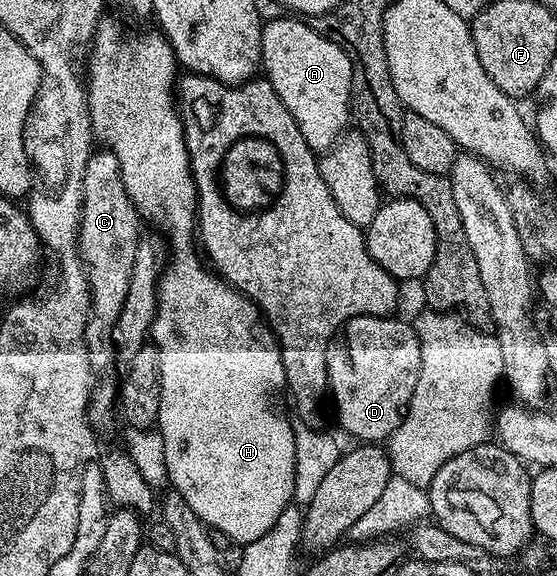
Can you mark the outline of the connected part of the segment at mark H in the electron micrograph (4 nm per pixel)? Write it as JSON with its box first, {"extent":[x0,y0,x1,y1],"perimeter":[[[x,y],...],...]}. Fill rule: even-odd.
{"extent":[85,25,294,544],"perimeter":[[[104,25],[95,31],[94,39],[89,47],[89,53],[85,58],[85,85],[87,88],[87,107],[89,108],[89,120],[91,121],[91,133],[96,143],[102,144],[106,149],[112,150],[117,156],[117,164],[121,180],[125,186],[125,192],[129,200],[134,204],[144,223],[152,222],[159,230],[167,230],[166,241],[169,243],[169,261],[165,266],[165,273],[159,279],[158,305],[155,308],[155,319],[151,322],[150,341],[159,356],[159,387],[161,388],[161,404],[159,405],[159,420],[157,429],[163,437],[165,444],[165,464],[167,465],[167,482],[197,512],[197,516],[203,525],[211,530],[219,530],[233,541],[246,544],[265,536],[269,528],[281,516],[283,509],[292,505],[292,494],[294,492],[294,432],[292,430],[292,419],[283,415],[283,406],[279,403],[279,390],[286,387],[285,368],[281,364],[281,352],[275,336],[271,332],[264,317],[259,312],[259,307],[254,302],[234,290],[232,286],[223,281],[218,274],[212,272],[205,265],[200,251],[197,249],[197,203],[195,200],[195,181],[191,175],[191,161],[183,135],[183,121],[179,119],[179,108],[177,105],[177,63],[173,48],[168,44],[167,37],[158,29],[152,28],[144,34],[137,34],[130,38],[125,45],[123,38],[113,27]]]}

